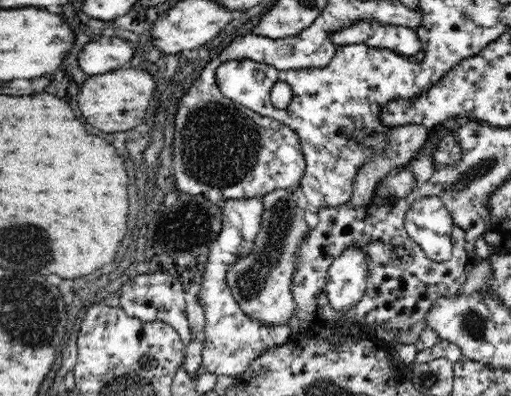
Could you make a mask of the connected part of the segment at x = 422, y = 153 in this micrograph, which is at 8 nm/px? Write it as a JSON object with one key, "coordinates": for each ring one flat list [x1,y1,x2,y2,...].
{"coordinates":[[435,126,432,134,428,137,428,141,422,146,422,149,407,163,411,166,411,170,417,178,417,187,424,185,427,181,431,181,431,175,436,169,435,158,437,147,441,145,441,141,445,139,445,135,449,135,449,129,444,126]]}

